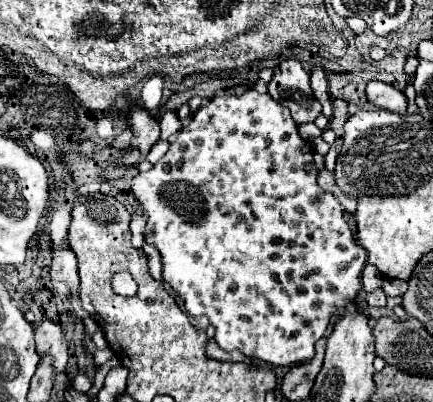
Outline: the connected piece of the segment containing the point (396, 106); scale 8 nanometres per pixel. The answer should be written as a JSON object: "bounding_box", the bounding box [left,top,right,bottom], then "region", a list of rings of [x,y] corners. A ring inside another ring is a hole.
{"bounding_box":[367,82,407,114],"region":[[[369,82],[367,84],[367,100],[381,108],[381,110],[389,110],[389,112],[399,112],[405,114],[407,112],[407,98],[401,90],[397,90],[393,84],[385,84],[385,82]]]}

